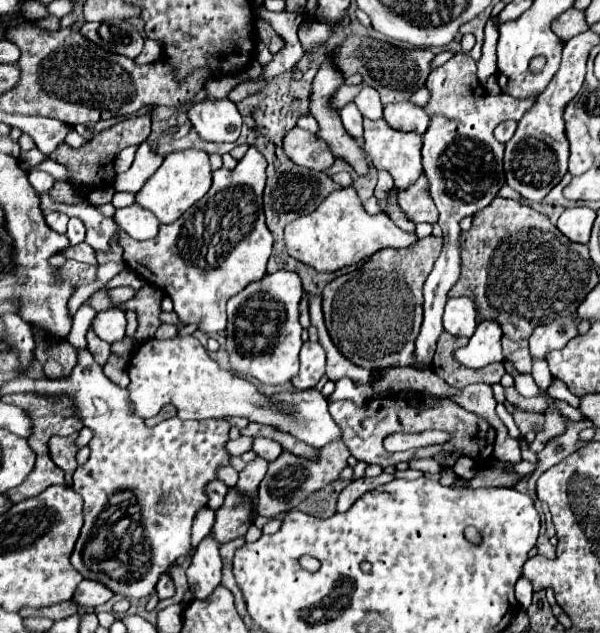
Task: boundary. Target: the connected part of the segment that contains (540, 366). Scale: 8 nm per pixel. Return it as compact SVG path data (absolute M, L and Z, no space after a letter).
M533 359L533 371L531 371L531 375L533 375L535 383L539 383L541 389L547 389L549 383L551 383L551 379L553 379L553 375L551 375L551 371L547 367L547 361L537 361L537 359Z

